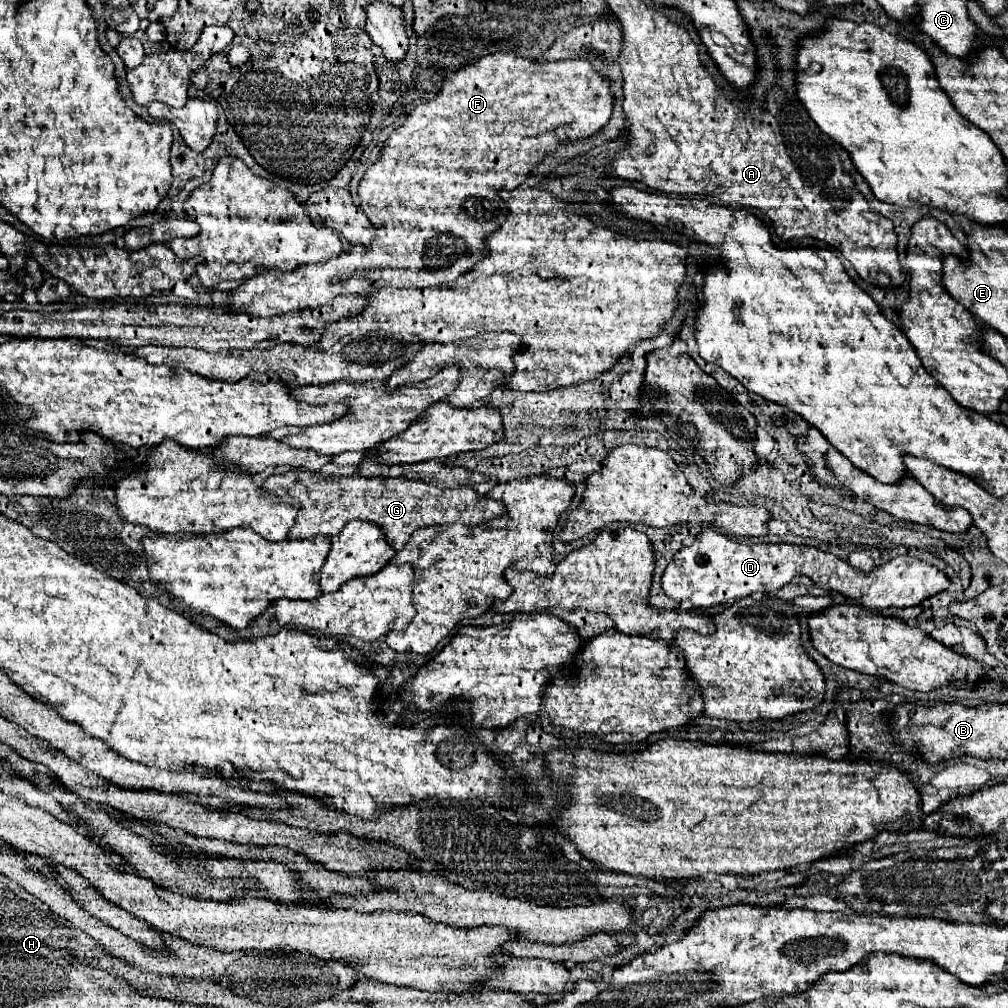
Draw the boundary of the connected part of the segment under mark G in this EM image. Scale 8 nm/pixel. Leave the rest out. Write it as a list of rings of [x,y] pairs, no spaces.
[[[290,469],[284,475],[270,477],[264,485],[266,491],[274,495],[290,495],[300,499],[298,523],[294,523],[290,531],[290,539],[310,539],[316,535],[338,535],[344,525],[352,519],[366,519],[378,523],[390,545],[400,551],[412,537],[416,529],[430,525],[448,525],[448,523],[464,523],[464,525],[480,525],[494,517],[506,513],[502,501],[494,501],[486,495],[476,493],[470,487],[454,487],[440,489],[428,485],[418,479],[406,477],[324,477],[320,471],[308,469]]]

